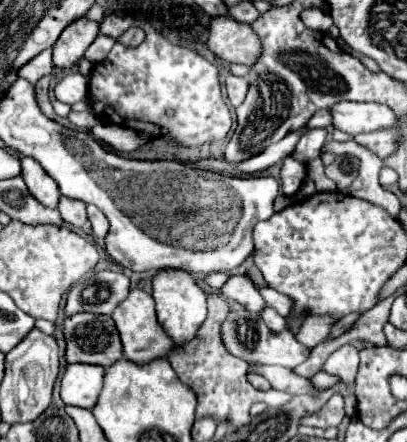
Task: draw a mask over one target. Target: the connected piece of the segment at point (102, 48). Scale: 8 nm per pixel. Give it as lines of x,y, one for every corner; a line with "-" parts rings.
98,35
94,42
86,50
84,57
92,64
98,64
107,57
107,54
115,42
116,40
109,36

